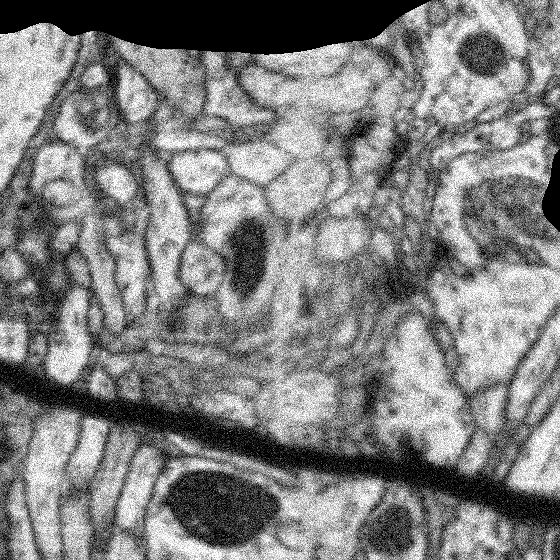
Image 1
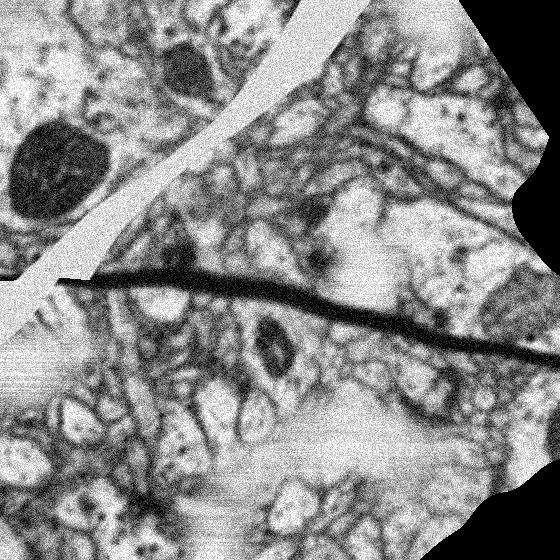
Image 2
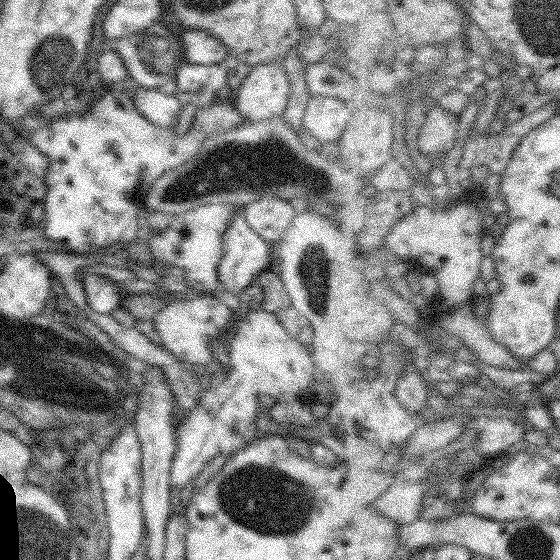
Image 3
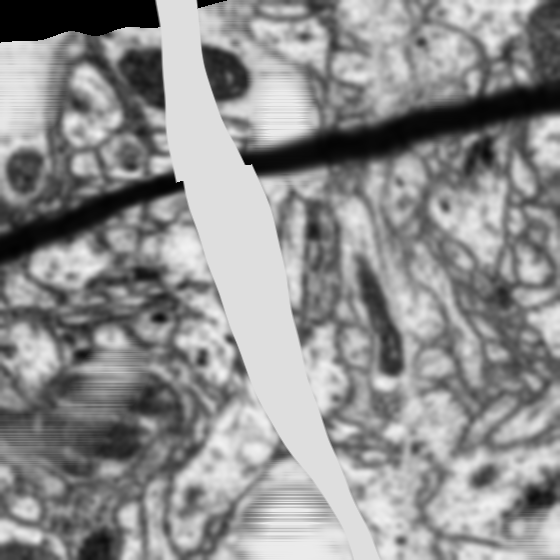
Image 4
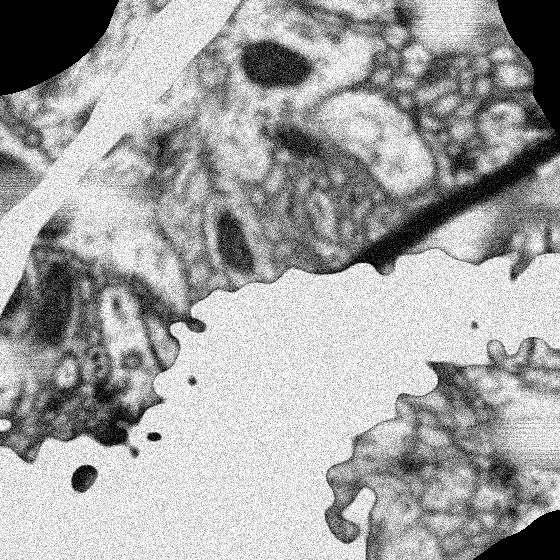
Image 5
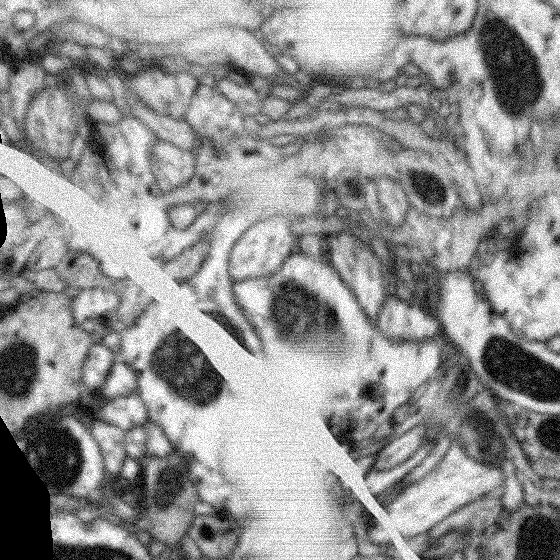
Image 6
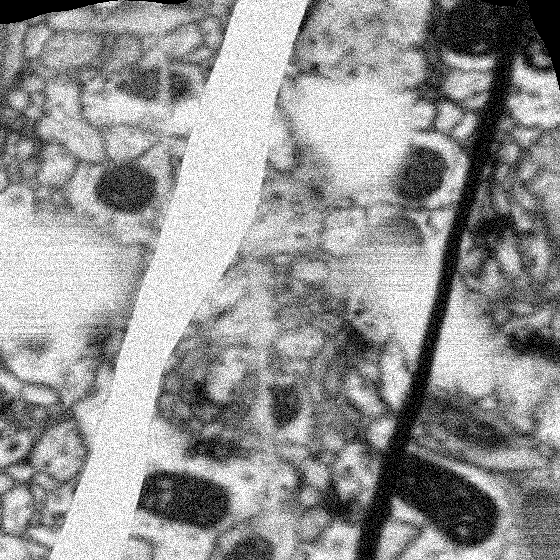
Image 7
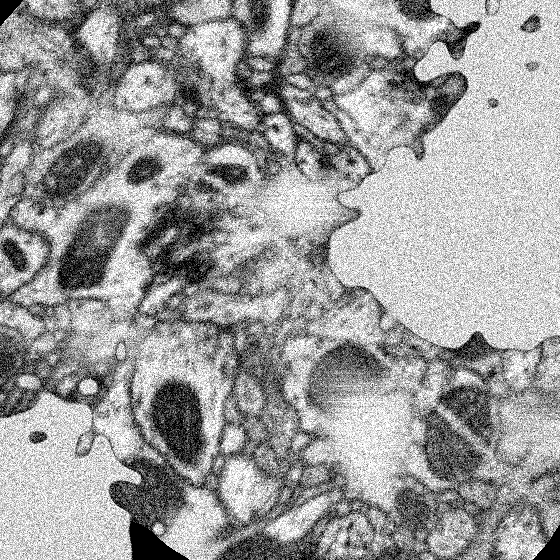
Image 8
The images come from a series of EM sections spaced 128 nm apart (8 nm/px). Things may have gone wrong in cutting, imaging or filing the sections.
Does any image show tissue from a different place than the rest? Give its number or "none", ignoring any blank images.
none

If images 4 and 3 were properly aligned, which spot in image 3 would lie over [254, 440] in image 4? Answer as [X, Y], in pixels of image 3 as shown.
[238, 411]

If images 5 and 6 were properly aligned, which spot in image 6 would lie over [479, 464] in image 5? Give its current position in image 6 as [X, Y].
[64, 80]

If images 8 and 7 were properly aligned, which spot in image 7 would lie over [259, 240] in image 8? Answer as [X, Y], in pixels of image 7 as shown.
[244, 357]

